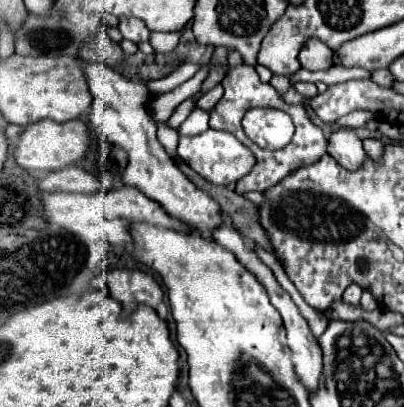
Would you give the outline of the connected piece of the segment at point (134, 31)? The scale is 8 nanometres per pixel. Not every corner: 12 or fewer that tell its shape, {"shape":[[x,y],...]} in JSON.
{"shape":[[119,19],[119,31],[133,43],[151,39],[141,19]]}

